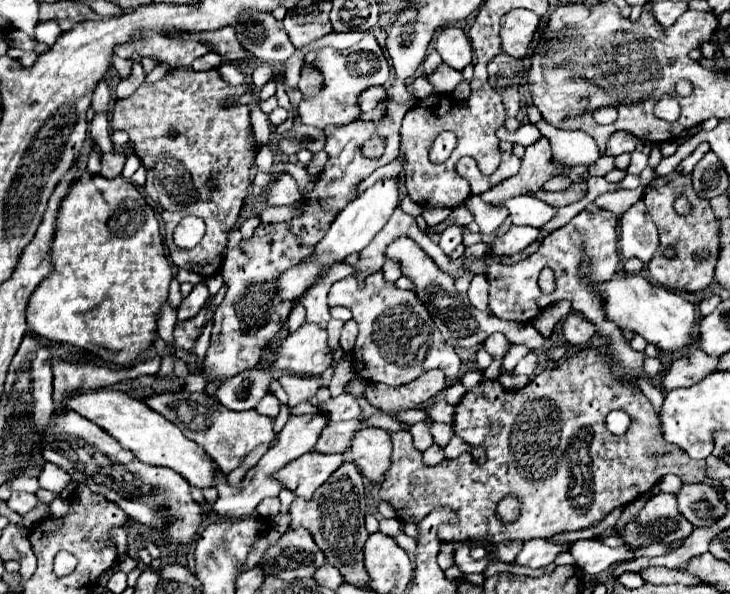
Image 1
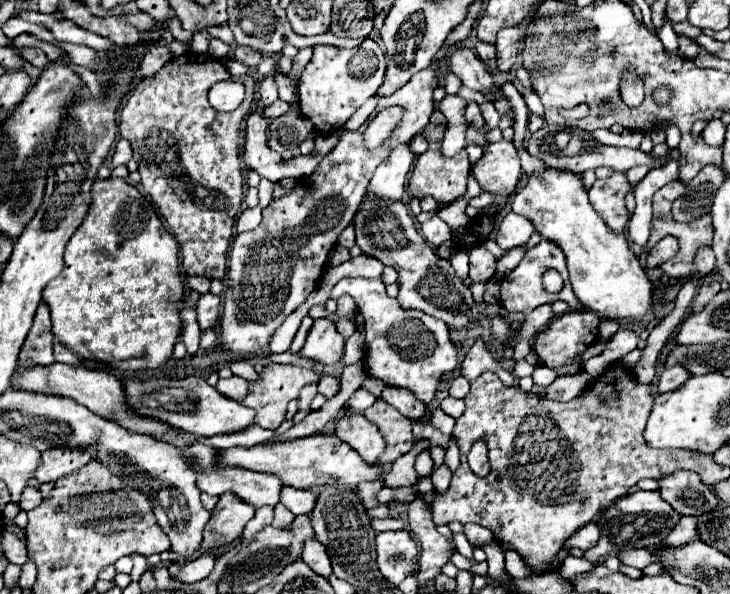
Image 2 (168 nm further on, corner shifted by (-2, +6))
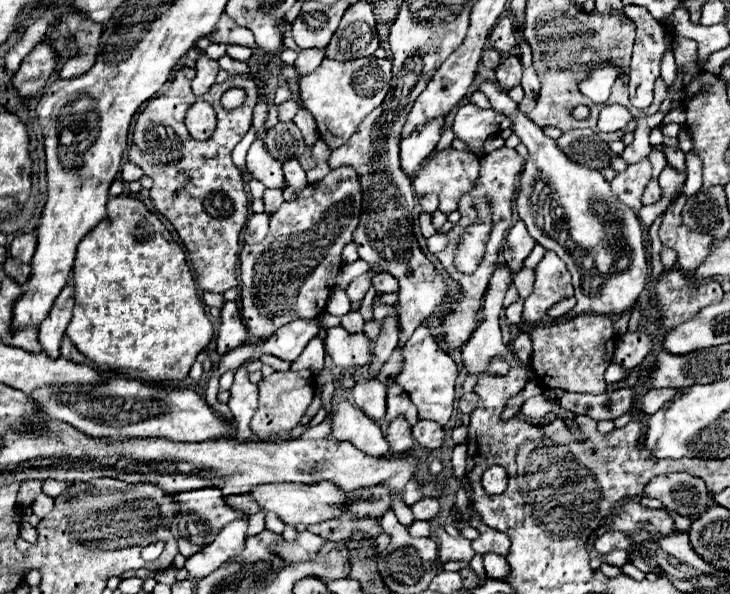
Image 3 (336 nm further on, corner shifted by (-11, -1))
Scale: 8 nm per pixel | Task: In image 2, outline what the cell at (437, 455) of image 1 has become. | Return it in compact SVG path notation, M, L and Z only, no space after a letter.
M423 451L423 453L419 453L417 455L417 459L415 459L415 471L419 473L419 475L429 475L431 473L431 469L433 469L433 461L431 461L431 455L429 455L429 451Z

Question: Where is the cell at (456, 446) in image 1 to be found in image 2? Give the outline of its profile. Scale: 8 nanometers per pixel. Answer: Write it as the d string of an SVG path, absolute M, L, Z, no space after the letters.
M441 465L433 475L431 475L433 487L437 493L445 493L449 489L449 481L451 481L451 471L447 469L447 465Z

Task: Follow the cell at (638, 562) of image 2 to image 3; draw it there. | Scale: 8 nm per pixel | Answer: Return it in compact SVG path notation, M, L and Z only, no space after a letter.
M616 550L616 552L610 552L610 554L604 558L604 562L622 568L624 564L630 562L630 552L628 552L628 550Z

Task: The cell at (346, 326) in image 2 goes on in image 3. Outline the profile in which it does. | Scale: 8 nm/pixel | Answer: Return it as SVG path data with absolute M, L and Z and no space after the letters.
M350 310L348 314L342 316L342 326L344 326L348 332L352 332L352 334L364 332L364 320L362 320L362 316L360 316L356 310Z

